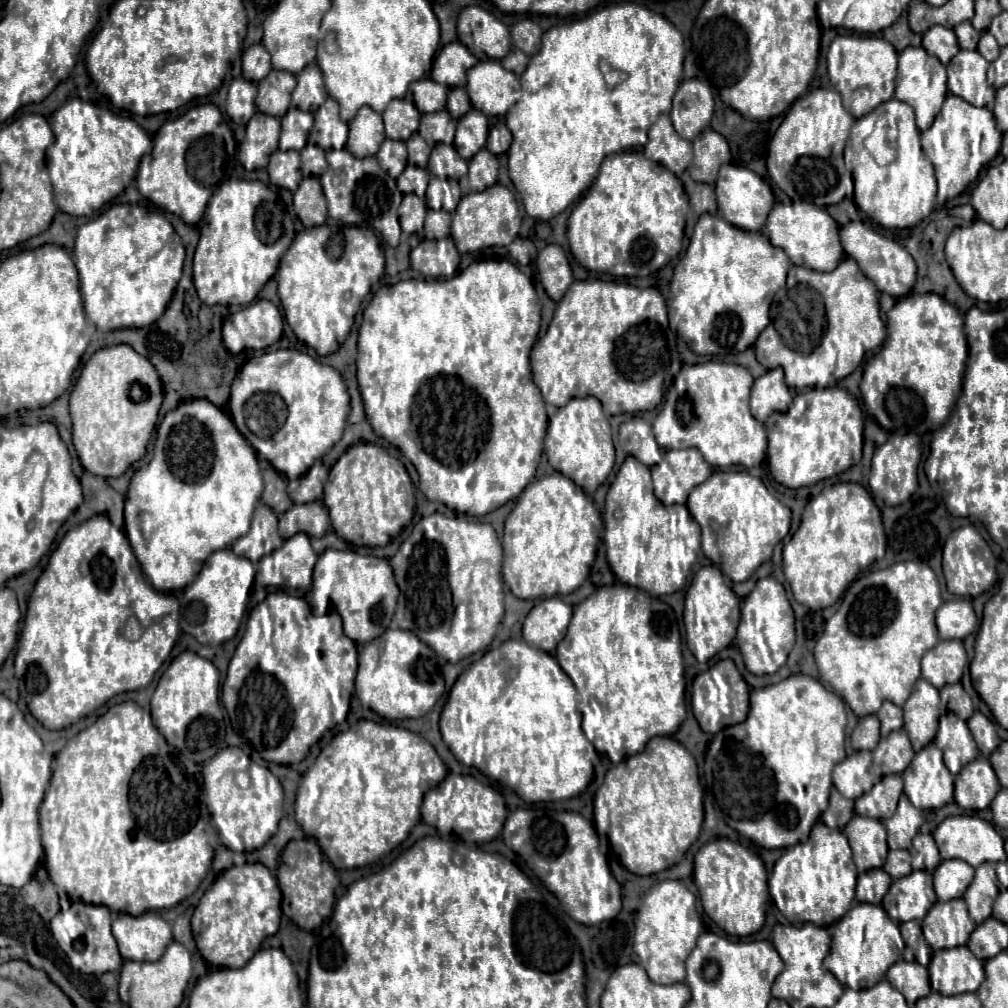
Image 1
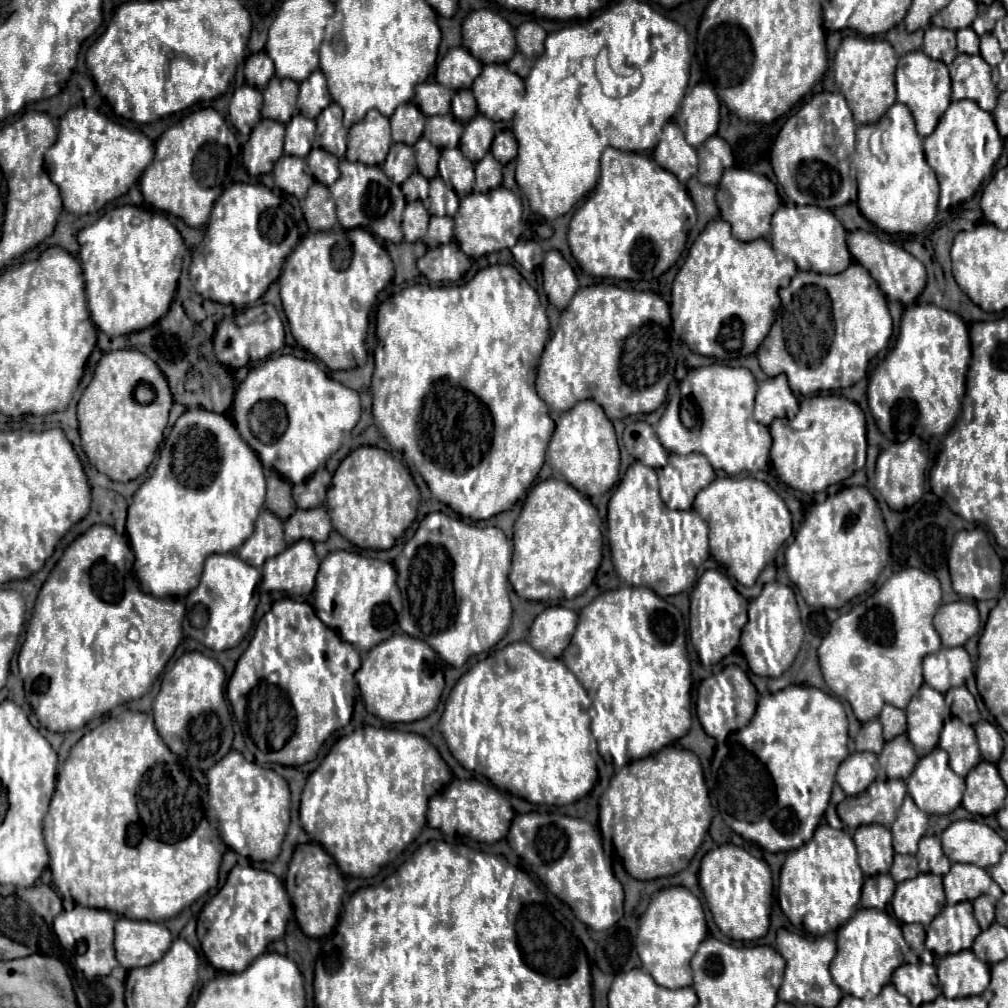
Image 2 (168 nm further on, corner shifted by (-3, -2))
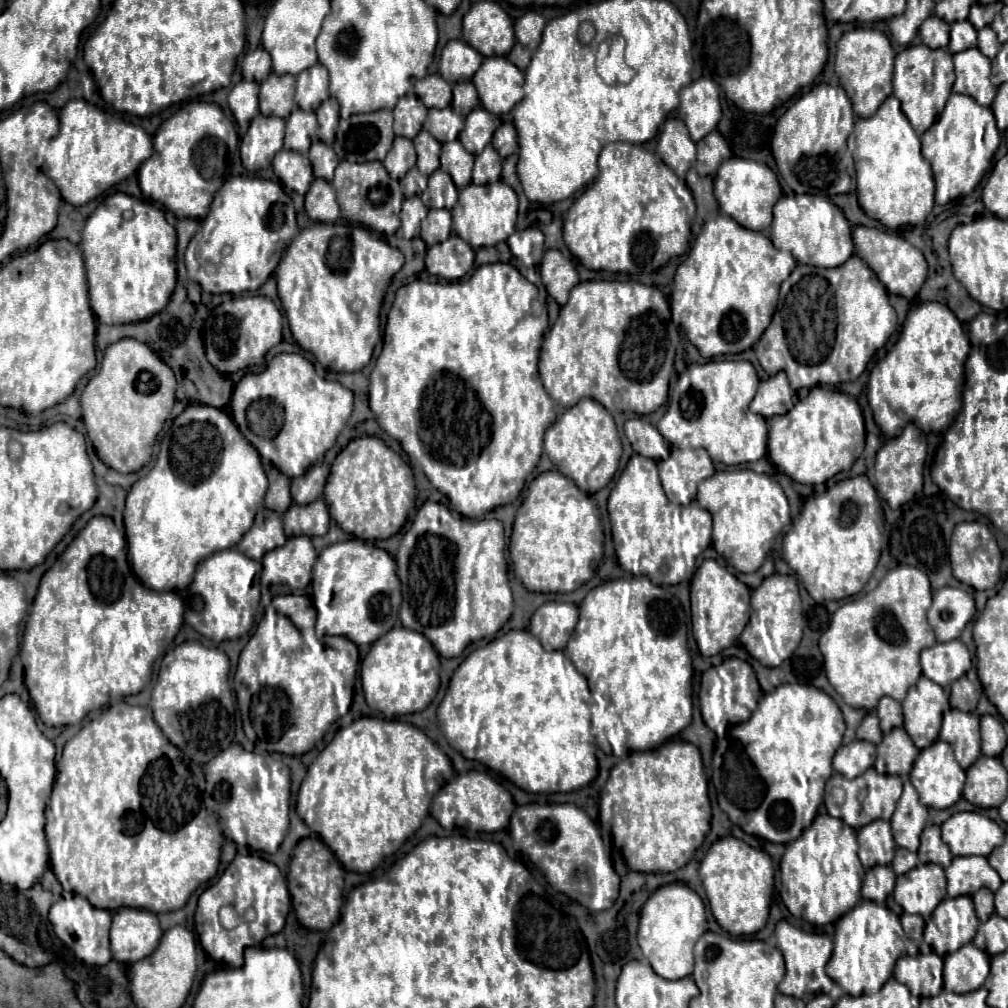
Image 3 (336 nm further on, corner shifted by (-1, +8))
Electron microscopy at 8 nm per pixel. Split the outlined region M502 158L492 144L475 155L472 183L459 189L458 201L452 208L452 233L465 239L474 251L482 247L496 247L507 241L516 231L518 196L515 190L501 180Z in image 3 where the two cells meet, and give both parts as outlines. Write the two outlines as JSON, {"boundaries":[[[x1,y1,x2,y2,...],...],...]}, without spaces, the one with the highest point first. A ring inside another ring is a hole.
{"boundaries":[[[492,144,485,146,481,154,475,155,472,172,472,183,485,185,494,183,501,178,502,158,493,148]],[[499,179,497,182,485,183,485,185,469,183,458,192,458,201,451,210,452,233,465,239,474,251,482,247,496,247,500,242,507,241,517,230,518,196,503,180]]]}

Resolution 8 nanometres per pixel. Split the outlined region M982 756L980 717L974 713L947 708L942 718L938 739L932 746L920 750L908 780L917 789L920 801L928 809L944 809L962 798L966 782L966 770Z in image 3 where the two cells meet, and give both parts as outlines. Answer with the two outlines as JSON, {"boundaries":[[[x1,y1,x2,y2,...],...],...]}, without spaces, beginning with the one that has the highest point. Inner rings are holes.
{"boundaries":[[[947,708,938,739,948,742,953,747,955,759,966,771,982,756,980,717,974,713]],[[937,739,932,746,920,750,908,780,917,789,920,801,928,809,944,809,953,806,962,798,966,771,959,766,953,747,948,742]]]}

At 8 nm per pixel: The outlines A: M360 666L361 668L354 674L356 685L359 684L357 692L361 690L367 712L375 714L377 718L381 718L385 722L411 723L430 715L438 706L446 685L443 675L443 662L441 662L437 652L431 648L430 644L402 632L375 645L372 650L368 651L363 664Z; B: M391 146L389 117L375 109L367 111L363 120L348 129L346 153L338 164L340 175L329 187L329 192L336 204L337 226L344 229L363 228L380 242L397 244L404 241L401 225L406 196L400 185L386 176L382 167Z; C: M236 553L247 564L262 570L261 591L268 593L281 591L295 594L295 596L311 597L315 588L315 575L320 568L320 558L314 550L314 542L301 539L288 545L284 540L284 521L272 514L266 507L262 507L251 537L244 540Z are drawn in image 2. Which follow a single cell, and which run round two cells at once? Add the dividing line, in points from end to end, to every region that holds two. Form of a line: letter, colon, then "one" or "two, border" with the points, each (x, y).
A: one
B: two, border (343, 157), (360, 163), (381, 165)
C: two, border (288, 545), (283, 551), (271, 556), (261, 566), (261, 569)

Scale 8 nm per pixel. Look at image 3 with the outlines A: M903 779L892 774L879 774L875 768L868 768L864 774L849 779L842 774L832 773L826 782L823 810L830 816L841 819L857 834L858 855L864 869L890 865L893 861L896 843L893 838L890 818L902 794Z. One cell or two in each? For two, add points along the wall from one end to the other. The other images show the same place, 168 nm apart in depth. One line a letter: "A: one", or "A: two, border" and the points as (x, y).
A: two, border (889, 821), (877, 818), (862, 825), (856, 831)

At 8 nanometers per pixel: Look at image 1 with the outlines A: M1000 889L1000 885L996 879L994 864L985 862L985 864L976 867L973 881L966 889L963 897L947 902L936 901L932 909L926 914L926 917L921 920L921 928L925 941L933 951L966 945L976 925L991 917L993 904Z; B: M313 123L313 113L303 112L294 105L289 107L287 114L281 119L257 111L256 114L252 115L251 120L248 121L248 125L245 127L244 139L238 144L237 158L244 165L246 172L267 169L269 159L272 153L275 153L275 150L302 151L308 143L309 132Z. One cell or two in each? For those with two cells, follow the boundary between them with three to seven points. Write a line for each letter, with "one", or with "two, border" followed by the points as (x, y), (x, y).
A: two, border (963, 897), (969, 917), (976, 924)
B: two, border (281, 119), (280, 135), (278, 138), (279, 148)

